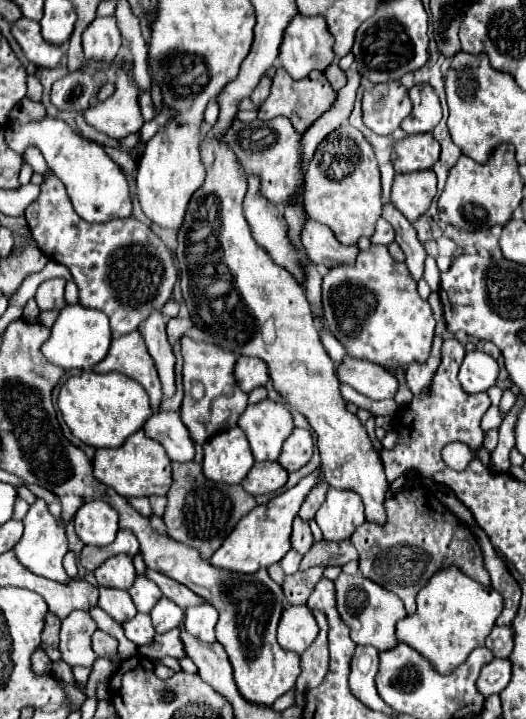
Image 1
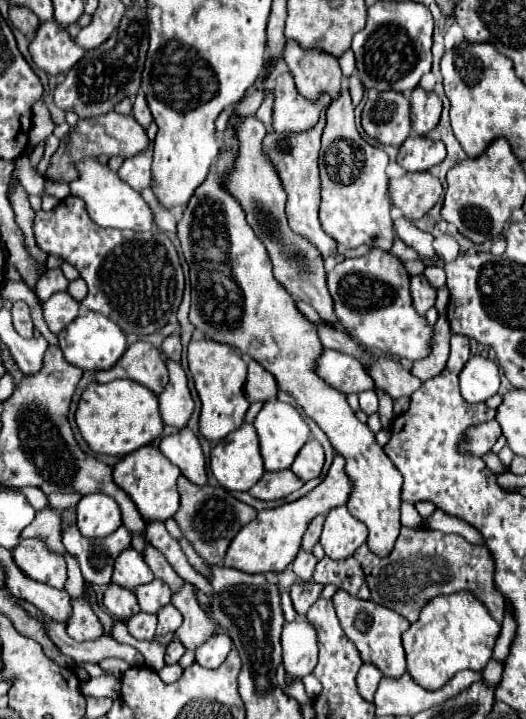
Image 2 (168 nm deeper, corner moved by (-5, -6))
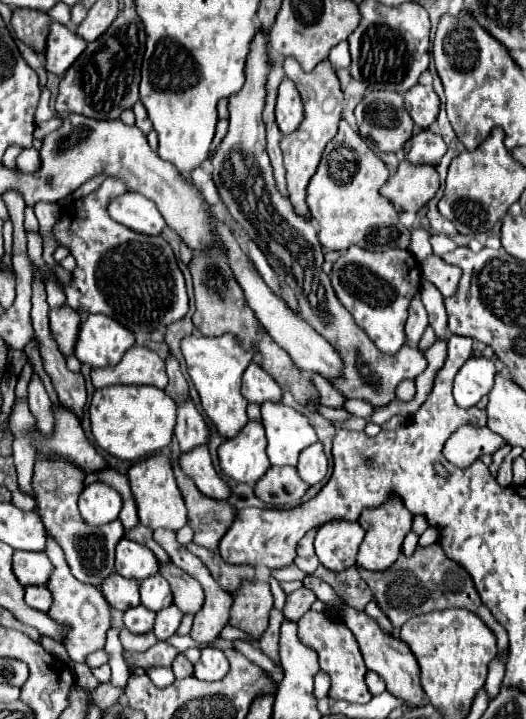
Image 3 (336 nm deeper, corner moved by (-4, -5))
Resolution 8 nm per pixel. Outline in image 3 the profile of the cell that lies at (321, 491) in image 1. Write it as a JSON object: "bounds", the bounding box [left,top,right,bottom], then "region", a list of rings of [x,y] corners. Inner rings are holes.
{"bounds":[298,528,318,558],"region":[[[318,528],[310,530],[310,532],[298,542],[298,556],[308,558],[308,556],[314,554],[314,536],[316,536],[316,532],[318,532]]]}

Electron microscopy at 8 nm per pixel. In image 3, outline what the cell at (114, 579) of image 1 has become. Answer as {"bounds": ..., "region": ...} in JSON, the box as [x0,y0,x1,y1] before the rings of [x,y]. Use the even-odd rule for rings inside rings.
{"bounds":[116,538,160,580],"region":[[[122,538],[116,546],[116,572],[132,578],[132,580],[144,580],[148,576],[154,576],[160,570],[160,564],[156,556],[142,544],[136,544],[128,538]]]}

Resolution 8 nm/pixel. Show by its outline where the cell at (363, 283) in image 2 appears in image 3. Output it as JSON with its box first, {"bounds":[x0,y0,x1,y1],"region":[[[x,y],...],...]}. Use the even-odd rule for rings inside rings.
{"bounds":[330,246,420,354],"region":[[[350,246],[346,254],[334,262],[330,280],[342,306],[354,316],[356,324],[366,330],[370,340],[384,352],[396,354],[406,346],[404,324],[408,318],[408,306],[412,296],[420,290],[420,264],[408,250],[384,250],[370,252],[360,246]]]}

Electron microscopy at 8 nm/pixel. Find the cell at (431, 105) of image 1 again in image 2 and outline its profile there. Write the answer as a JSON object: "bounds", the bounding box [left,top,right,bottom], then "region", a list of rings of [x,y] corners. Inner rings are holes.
{"bounds":[411,87,441,135],"region":[[[417,87],[411,93],[411,125],[417,135],[433,131],[441,117],[441,99],[435,93],[427,93]]]}

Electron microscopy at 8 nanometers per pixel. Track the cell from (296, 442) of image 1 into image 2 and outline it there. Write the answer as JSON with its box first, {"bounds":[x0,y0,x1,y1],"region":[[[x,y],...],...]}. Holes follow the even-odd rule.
{"bounds":[291,439,323,481],"region":[[[311,439],[305,443],[305,447],[299,451],[299,455],[295,457],[295,463],[291,465],[291,469],[295,471],[295,475],[299,475],[299,479],[309,481],[313,477],[321,475],[323,469],[323,447],[319,441]]]}

